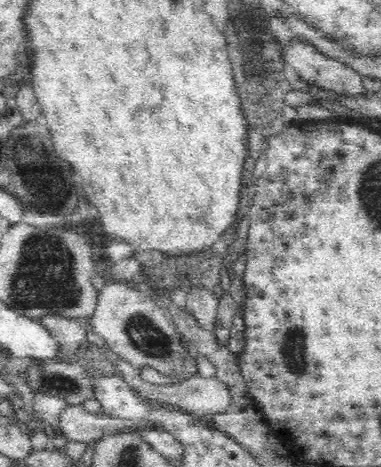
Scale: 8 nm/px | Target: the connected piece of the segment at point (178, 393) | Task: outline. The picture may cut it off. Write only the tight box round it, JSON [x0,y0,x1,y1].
[82,317,231,416]

